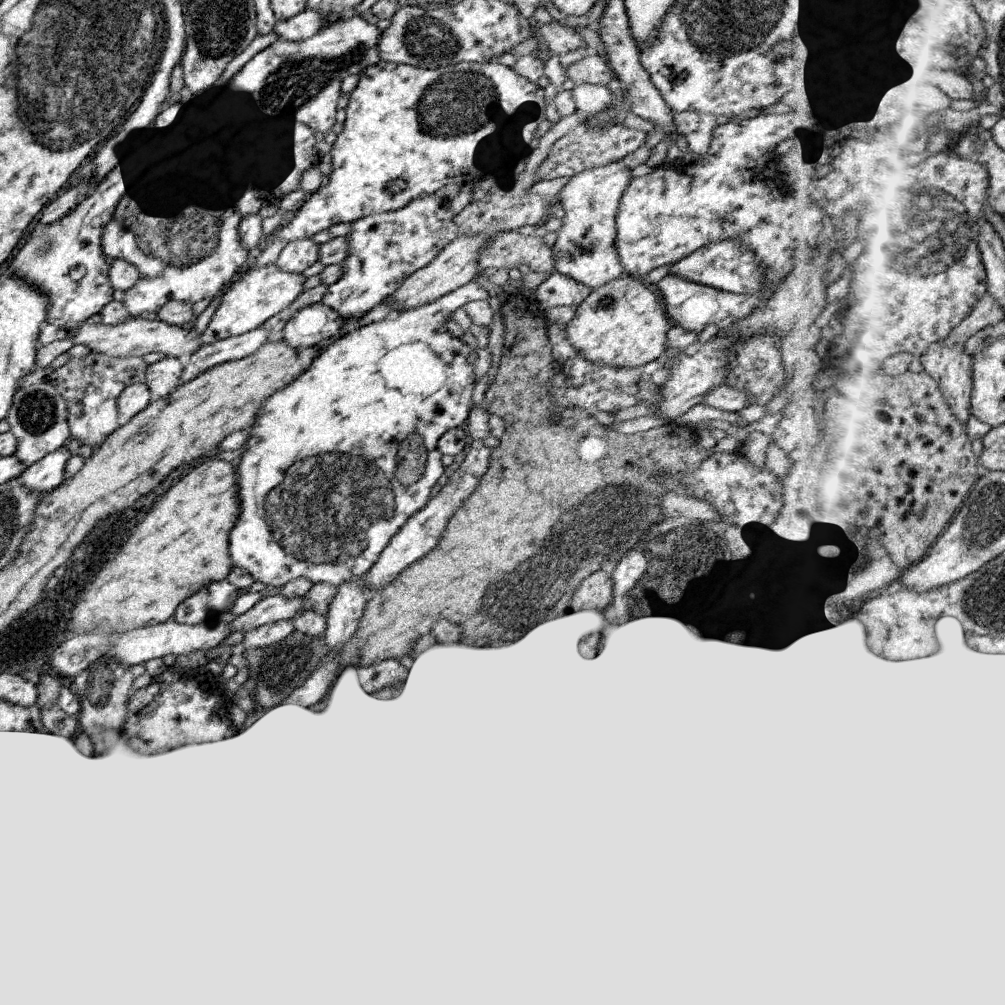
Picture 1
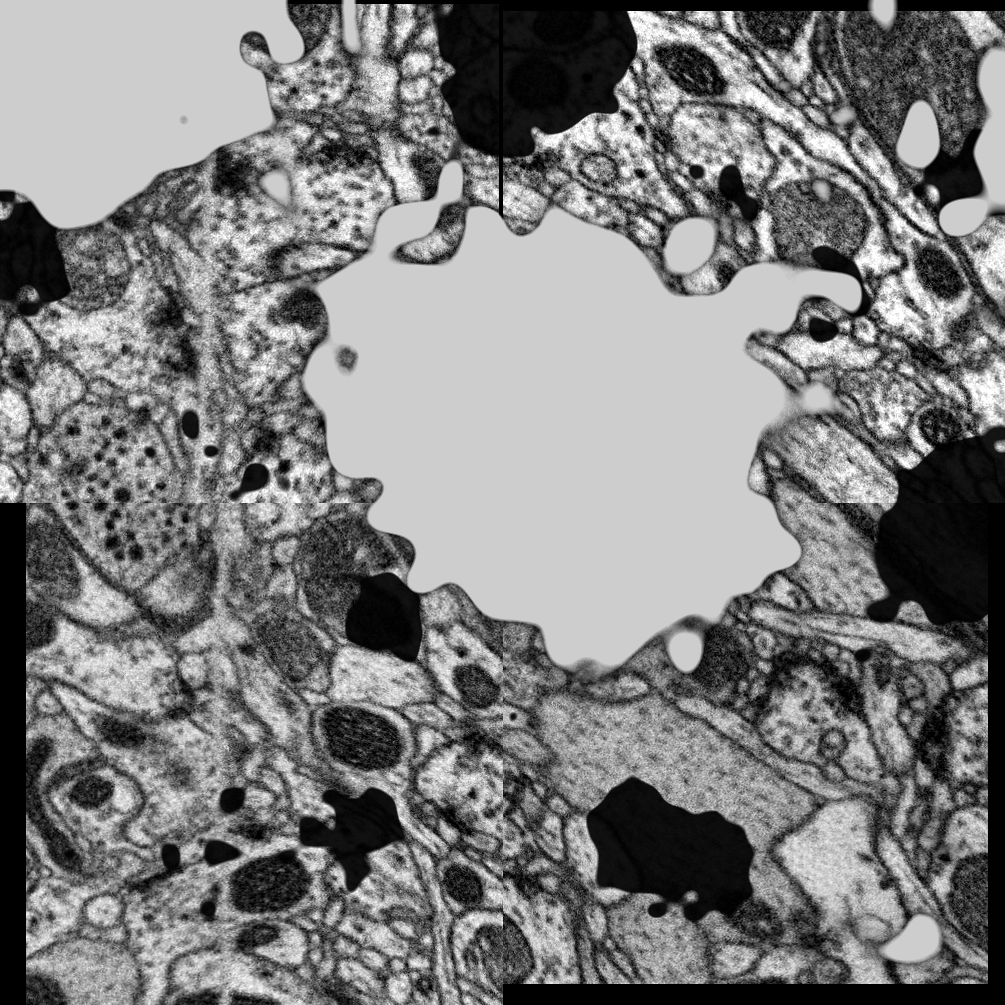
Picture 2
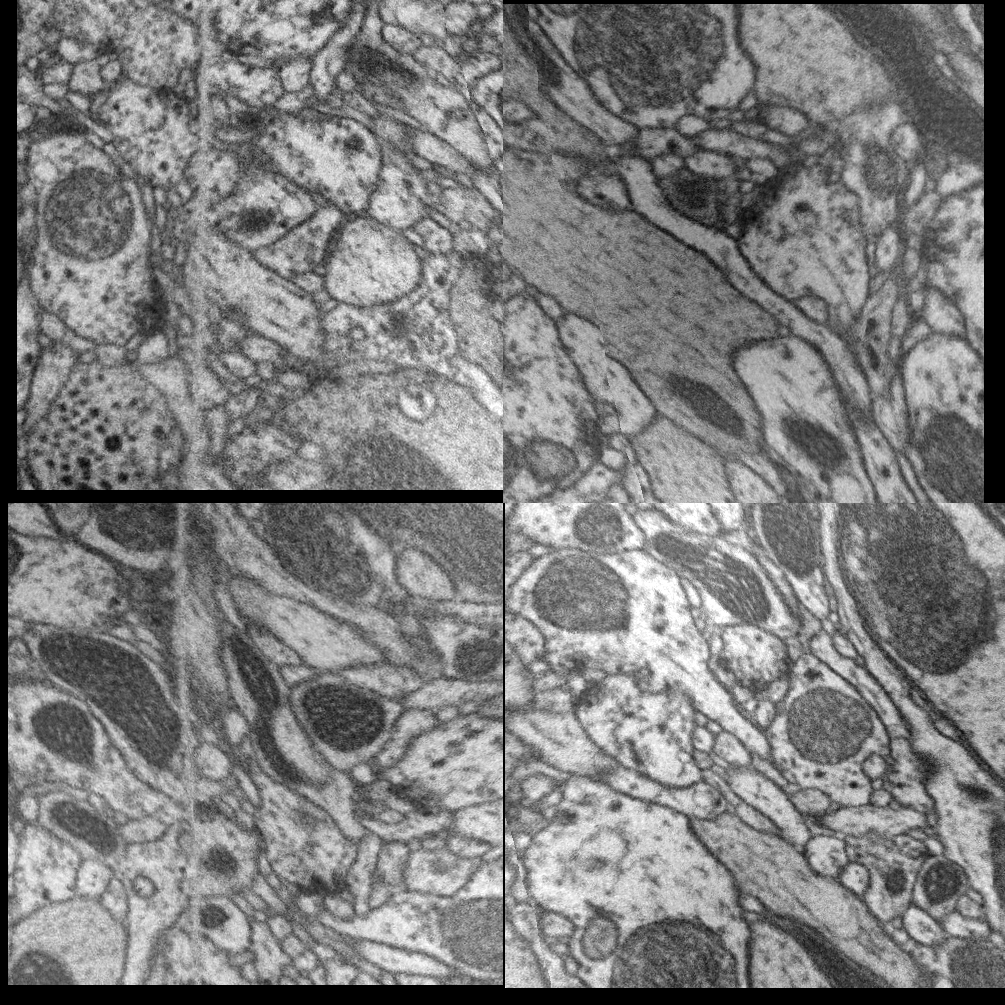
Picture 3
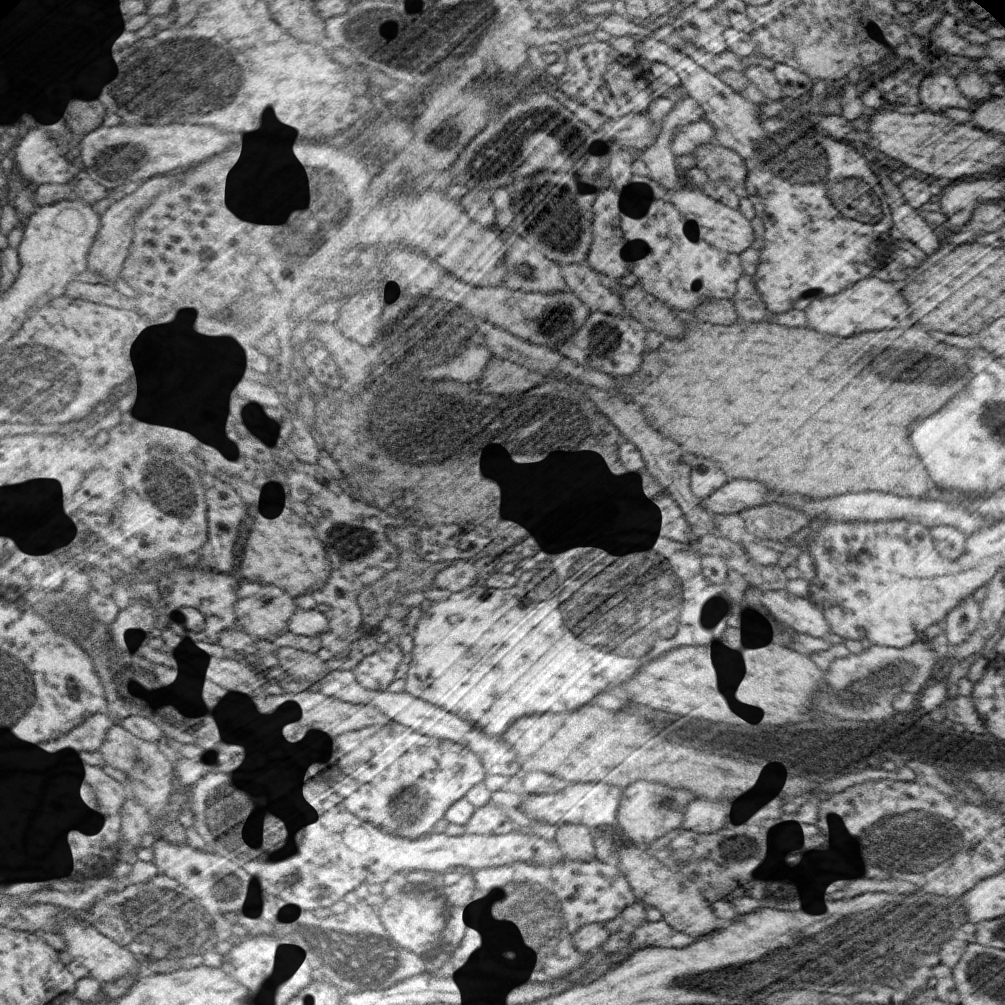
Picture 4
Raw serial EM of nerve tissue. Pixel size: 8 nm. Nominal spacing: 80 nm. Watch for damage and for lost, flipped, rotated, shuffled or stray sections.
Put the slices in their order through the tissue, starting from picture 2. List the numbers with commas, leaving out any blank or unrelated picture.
2, 1, 3, 4

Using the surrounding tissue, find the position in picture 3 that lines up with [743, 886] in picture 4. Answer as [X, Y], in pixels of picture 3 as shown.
[922, 860]

